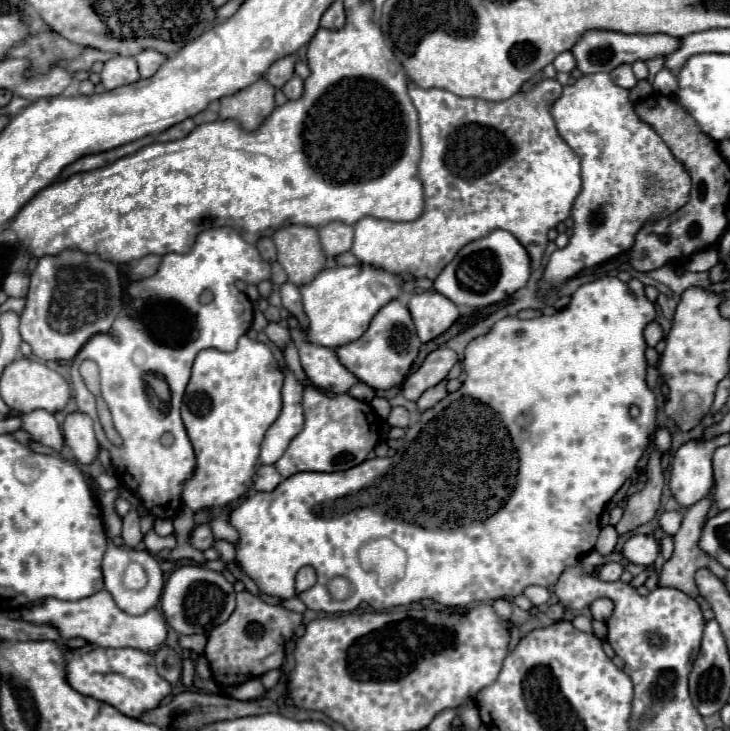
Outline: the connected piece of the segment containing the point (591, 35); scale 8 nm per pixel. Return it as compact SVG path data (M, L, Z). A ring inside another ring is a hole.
M593 29L593 31L585 31L579 37L579 41L571 47L571 53L581 73L599 73L599 71L609 73L623 63L635 63L635 61L653 59L657 55L669 55L671 51L675 51L675 47L679 47L679 39L671 35L627 35L619 31Z

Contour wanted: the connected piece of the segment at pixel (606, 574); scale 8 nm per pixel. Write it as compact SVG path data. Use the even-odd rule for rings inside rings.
M611 561L611 563L605 563L605 565L603 565L603 569L601 569L601 573L599 573L599 579L601 579L601 581L619 581L621 573L623 573L623 565Z

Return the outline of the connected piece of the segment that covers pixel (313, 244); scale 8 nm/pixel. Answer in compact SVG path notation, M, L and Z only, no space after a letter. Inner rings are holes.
M289 225L273 235L277 261L289 275L289 281L303 287L325 269L325 253L319 243L319 233L313 227Z

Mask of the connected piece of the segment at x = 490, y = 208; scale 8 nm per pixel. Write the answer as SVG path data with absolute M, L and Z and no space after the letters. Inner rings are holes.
M543 79L533 87L533 91L517 93L505 101L465 99L445 89L409 89L409 95L419 111L421 127L423 155L419 163L419 179L425 195L423 215L409 223L393 223L373 217L361 219L355 223L351 253L363 263L383 267L397 275L435 279L435 275L439 275L439 271L459 253L461 247L489 235L491 231L505 229L519 239L529 253L531 269L537 269L549 245L547 233L569 217L571 205L581 191L581 161L559 137L549 113L549 107L561 95L561 89L563 87L557 79Z

